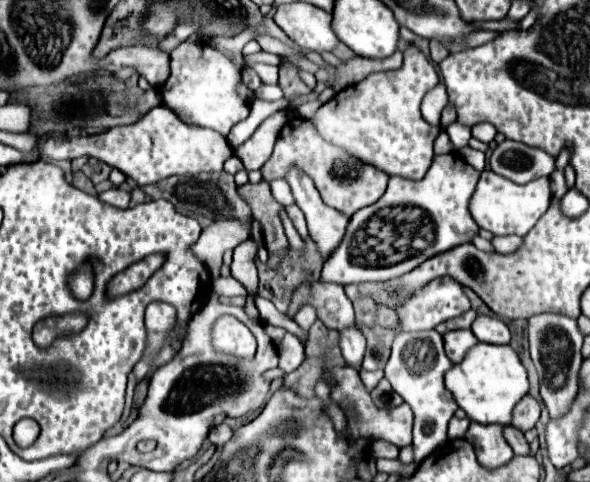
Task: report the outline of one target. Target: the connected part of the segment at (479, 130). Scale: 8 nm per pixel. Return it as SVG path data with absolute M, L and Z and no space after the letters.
M482 122L482 124L476 124L472 126L472 136L482 140L482 142L492 142L494 136L496 136L496 128L488 122Z

